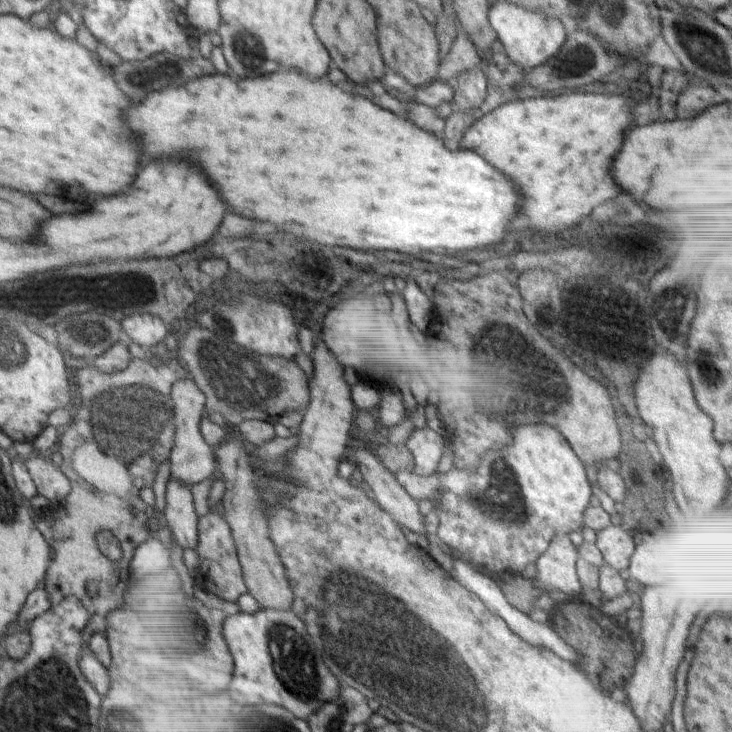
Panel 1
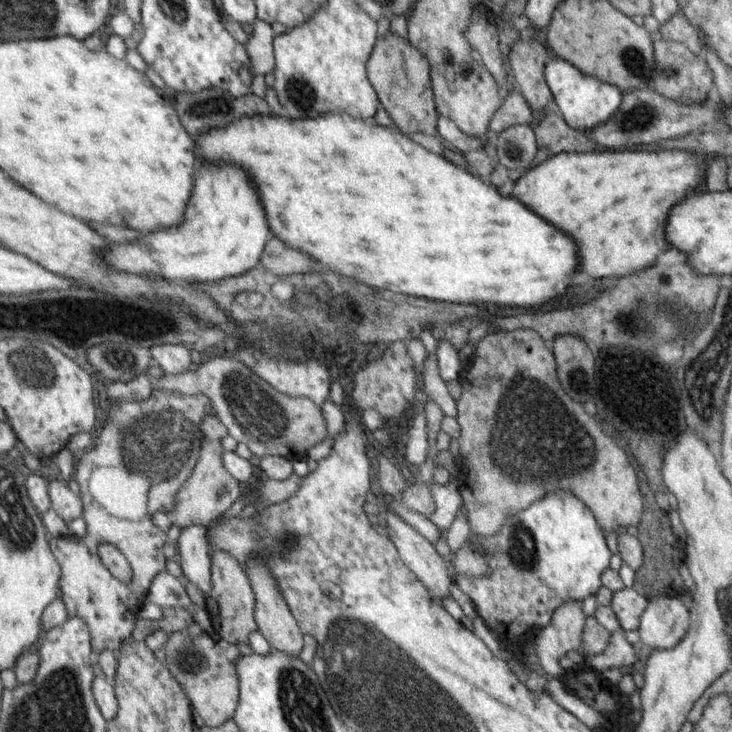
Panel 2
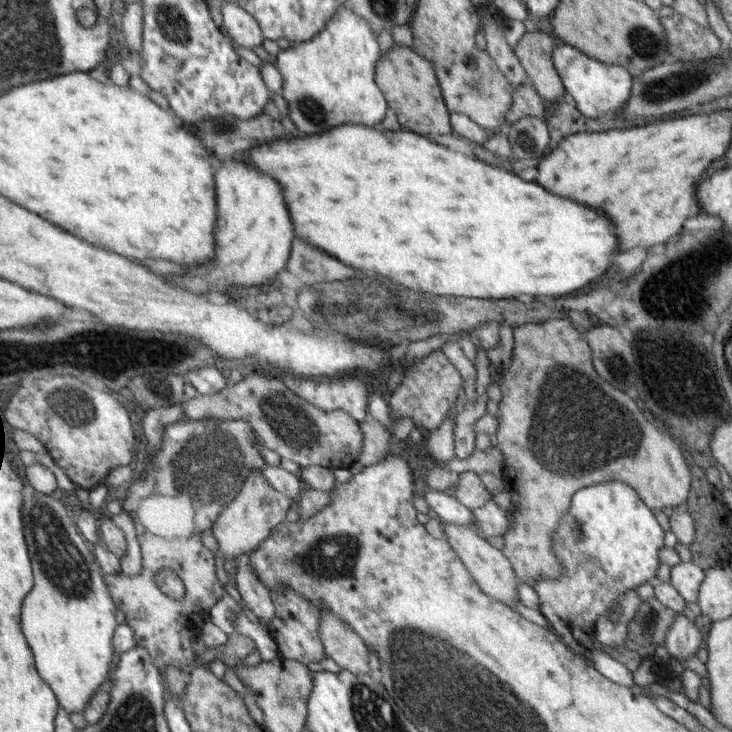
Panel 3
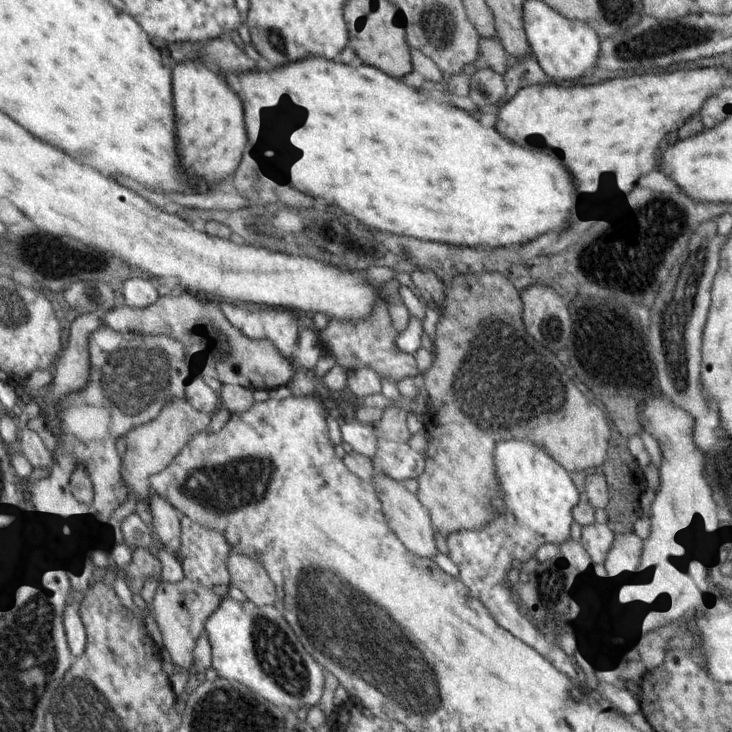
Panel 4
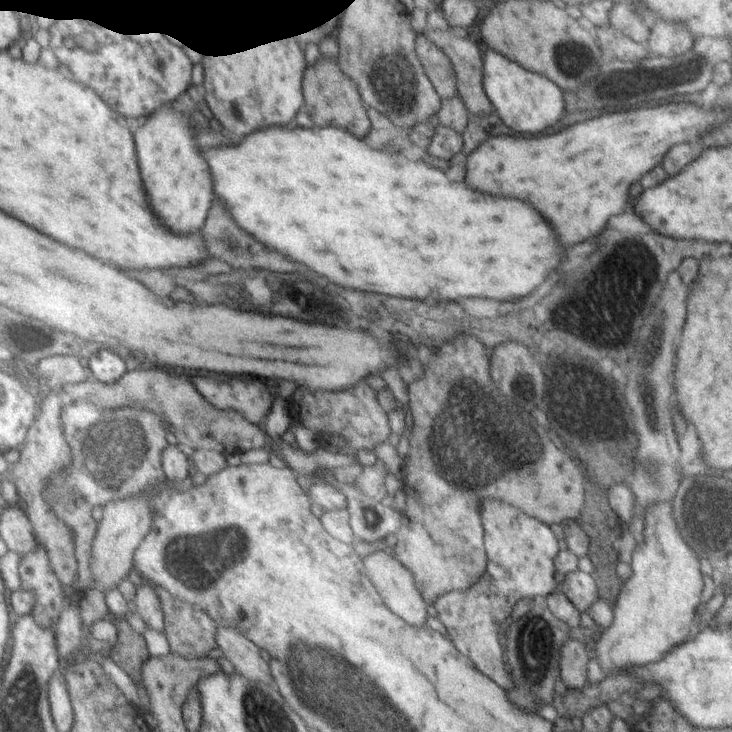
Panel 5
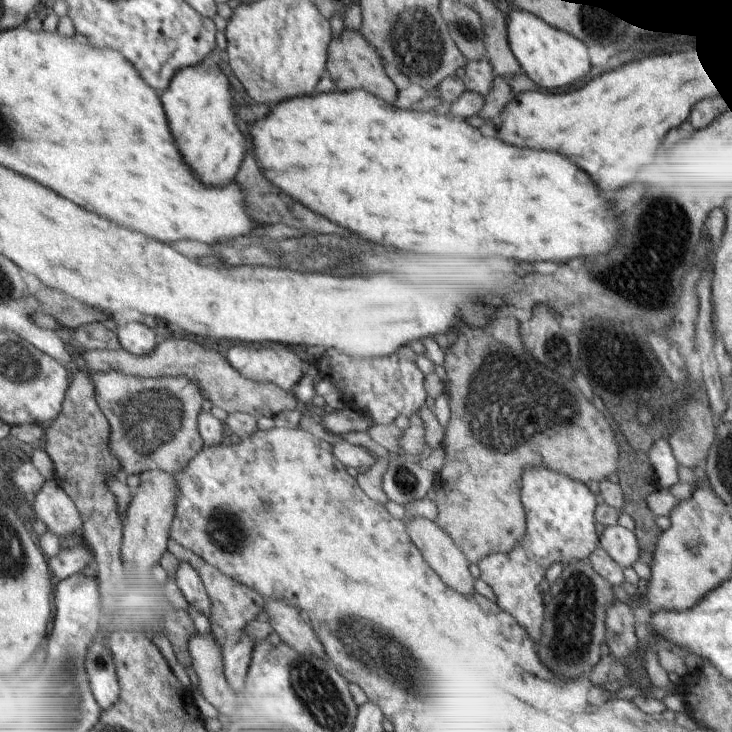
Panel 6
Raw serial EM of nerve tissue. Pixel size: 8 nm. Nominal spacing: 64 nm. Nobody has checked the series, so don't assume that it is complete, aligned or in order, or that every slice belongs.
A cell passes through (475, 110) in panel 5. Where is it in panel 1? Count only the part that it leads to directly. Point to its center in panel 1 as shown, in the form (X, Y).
(470, 2)

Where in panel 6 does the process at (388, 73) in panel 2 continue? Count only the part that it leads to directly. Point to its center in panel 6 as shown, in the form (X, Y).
(353, 65)

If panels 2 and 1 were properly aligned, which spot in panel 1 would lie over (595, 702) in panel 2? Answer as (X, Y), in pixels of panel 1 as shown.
(588, 641)

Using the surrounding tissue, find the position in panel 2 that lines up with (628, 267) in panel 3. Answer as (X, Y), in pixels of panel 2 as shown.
(601, 288)

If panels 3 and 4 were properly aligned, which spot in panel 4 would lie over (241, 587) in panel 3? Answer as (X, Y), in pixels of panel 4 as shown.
(152, 500)

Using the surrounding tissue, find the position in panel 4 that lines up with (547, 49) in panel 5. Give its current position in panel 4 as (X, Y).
(593, 0)

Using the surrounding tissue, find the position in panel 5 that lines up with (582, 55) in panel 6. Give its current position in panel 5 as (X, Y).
(559, 101)

